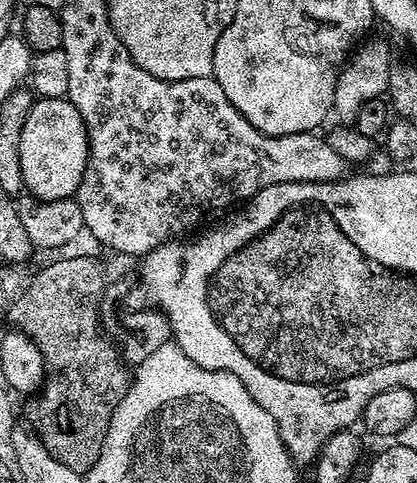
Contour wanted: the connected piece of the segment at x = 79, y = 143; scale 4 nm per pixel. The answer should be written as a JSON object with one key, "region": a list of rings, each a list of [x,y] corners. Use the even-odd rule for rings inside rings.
{"region":[[[39,98],[25,117],[20,136],[21,176],[26,193],[41,202],[62,198],[75,198],[87,167],[87,129],[81,120],[81,112],[66,98]]]}

